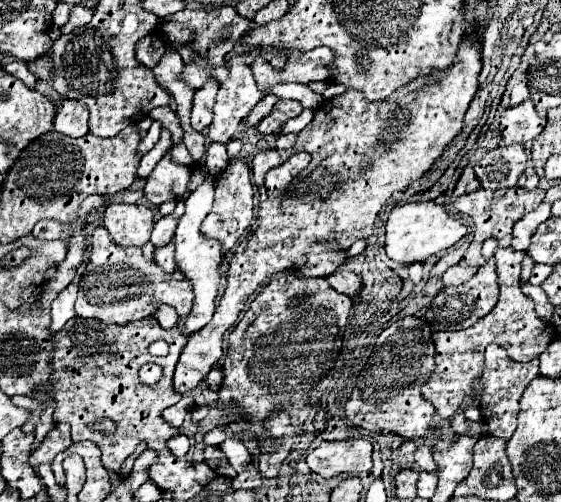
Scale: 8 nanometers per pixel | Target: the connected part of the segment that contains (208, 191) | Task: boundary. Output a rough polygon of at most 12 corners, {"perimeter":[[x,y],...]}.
{"perimeter":[[210,176],[186,198],[172,242],[194,292],[186,334],[216,310],[224,262],[220,240],[200,224],[214,202]]}

